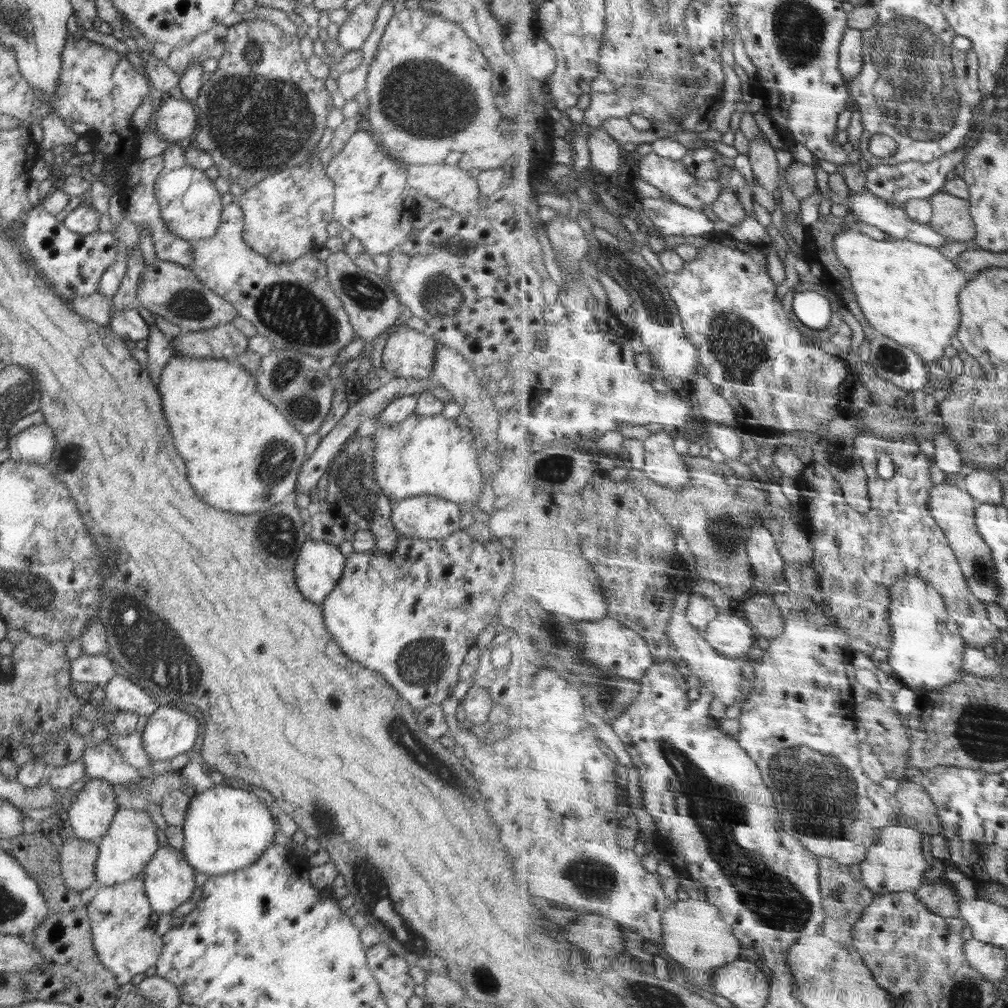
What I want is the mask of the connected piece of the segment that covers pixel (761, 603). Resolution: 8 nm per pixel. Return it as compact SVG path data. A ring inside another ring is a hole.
M754 593L740 607L740 611L757 629L760 636L771 640L786 632L786 621L774 596Z

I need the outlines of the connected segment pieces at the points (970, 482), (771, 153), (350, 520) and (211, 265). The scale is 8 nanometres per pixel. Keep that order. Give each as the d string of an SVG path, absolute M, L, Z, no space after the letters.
M981 471L972 472L965 477L962 485L976 497L980 504L1003 504L1004 502L1004 486L996 475Z
M752 140L752 150L749 155L754 176L758 178L760 185L768 192L780 190L783 182L780 174L780 162L776 156L776 148L770 140Z
M370 432L364 436L354 437L352 443L331 462L327 473L329 491L325 502L329 506L331 515L342 528L353 531L368 531L374 535L376 550L392 553L396 550L396 543L400 534L391 521L393 500L383 493L382 487L376 484L373 476L375 444Z
M235 201L222 210L222 220L213 237L189 241L193 251L193 261L189 269L212 292L232 304L240 316L250 320L256 326L258 335L269 338L276 348L298 350L316 359L338 356L342 348L352 342L355 330L349 323L342 301L334 294L328 282L327 263L318 261L309 252L292 262L274 264L245 243L243 230L244 213Z

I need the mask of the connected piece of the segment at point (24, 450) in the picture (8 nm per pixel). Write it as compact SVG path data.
M46 423L30 426L8 441L9 458L49 466L55 451L55 431Z

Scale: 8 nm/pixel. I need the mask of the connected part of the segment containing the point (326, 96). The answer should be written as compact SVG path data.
M254 19L251 21L241 21L230 27L227 27L225 38L224 54L218 59L218 68L212 74L212 78L203 82L202 89L198 94L198 99L194 102L197 110L197 118L200 120L199 134L196 136L194 145L200 150L208 152L212 157L213 165L218 168L219 175L226 180L240 184L242 189L249 189L252 185L260 182L263 178L272 173L283 171L300 164L306 157L312 156L327 128L328 115L334 110L332 94L326 89L325 80L315 78L307 72L307 60L302 57L300 51L300 34L286 34L280 27L267 20Z

